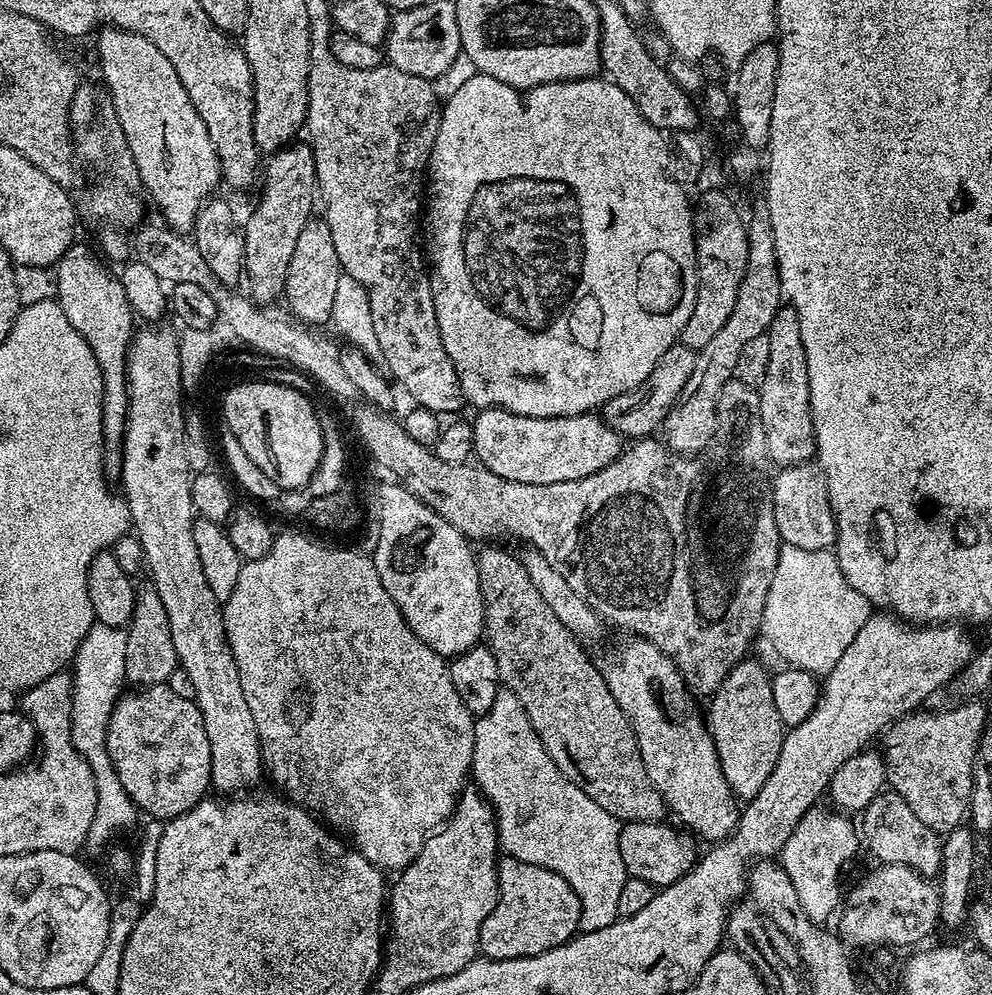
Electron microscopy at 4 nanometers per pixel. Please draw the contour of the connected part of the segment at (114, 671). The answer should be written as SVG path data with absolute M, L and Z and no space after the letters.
M93 623L73 656L72 690L69 706L71 744L91 768L95 780L95 814L91 822L91 843L102 844L134 821L138 812L110 762L105 734L113 706L121 695L119 687L125 683L126 636L121 627Z

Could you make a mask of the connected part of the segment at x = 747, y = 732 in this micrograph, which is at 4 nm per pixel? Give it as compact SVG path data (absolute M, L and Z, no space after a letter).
M753 658L741 660L734 670L722 682L718 691L710 697L706 720L710 725L712 741L720 759L720 769L732 793L741 801L755 798L758 790L770 778L770 770L778 762L782 750L784 723L778 718L778 709L774 706L772 676Z

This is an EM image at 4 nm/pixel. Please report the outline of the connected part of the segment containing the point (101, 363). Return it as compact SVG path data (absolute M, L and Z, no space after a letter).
M80 242L73 243L68 248L54 270L56 274L56 301L61 306L64 316L66 316L71 326L79 332L82 339L90 346L102 374L103 400L100 408L101 461L105 479L114 482L120 477L125 418L128 416L127 356L128 345L131 344L131 339L134 335L134 327L132 328L134 313L131 306L129 306L125 288L122 286L119 277L114 272L111 273L96 258L97 253L94 250L93 252L86 245L80 244Z

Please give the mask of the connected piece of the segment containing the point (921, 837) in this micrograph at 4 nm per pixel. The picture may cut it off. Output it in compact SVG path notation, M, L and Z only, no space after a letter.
M884 790L877 794L862 811L860 818L863 843L865 847L867 844L879 863L910 866L920 875L929 878L935 877L941 871L942 840L939 833L923 825L896 792Z

